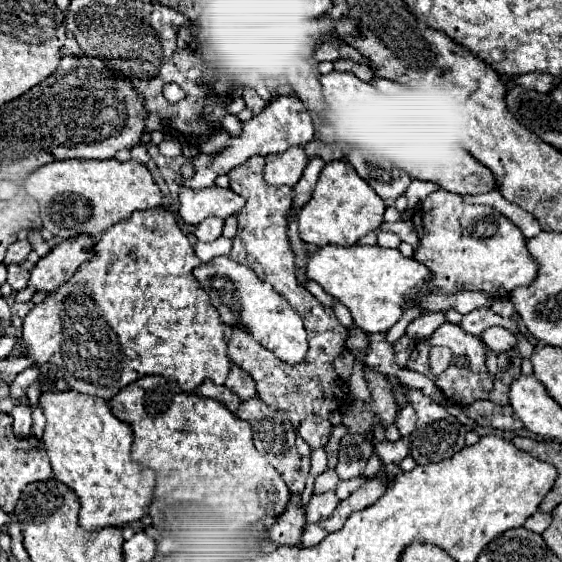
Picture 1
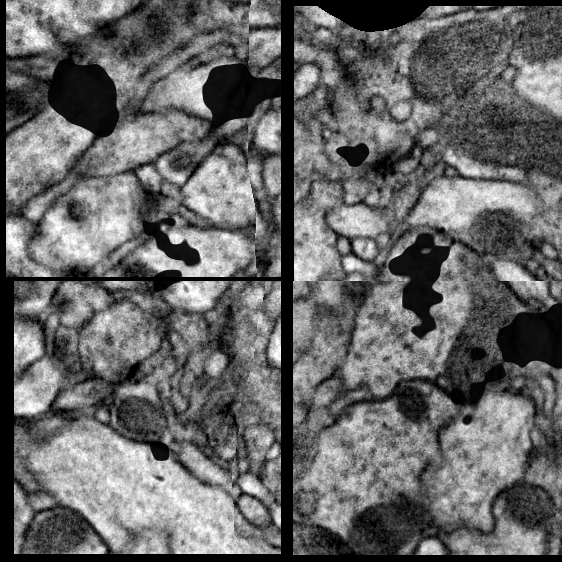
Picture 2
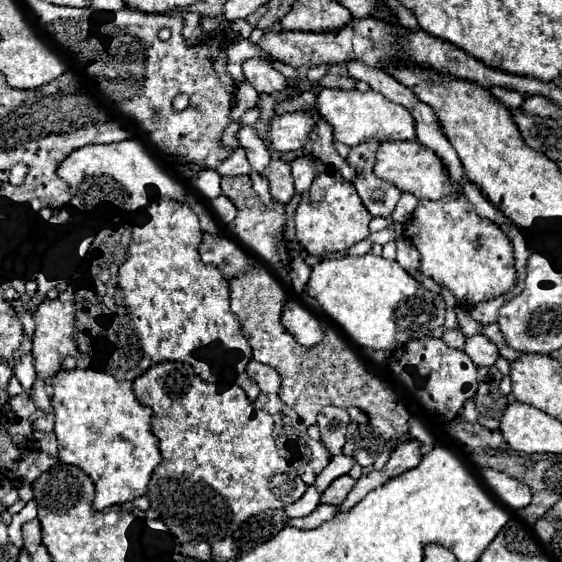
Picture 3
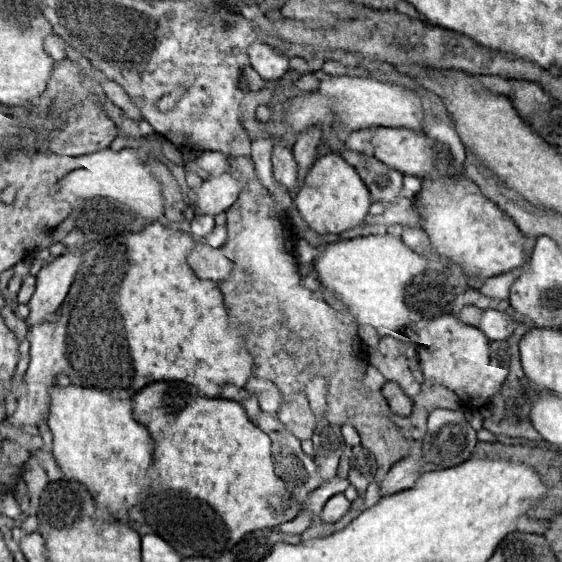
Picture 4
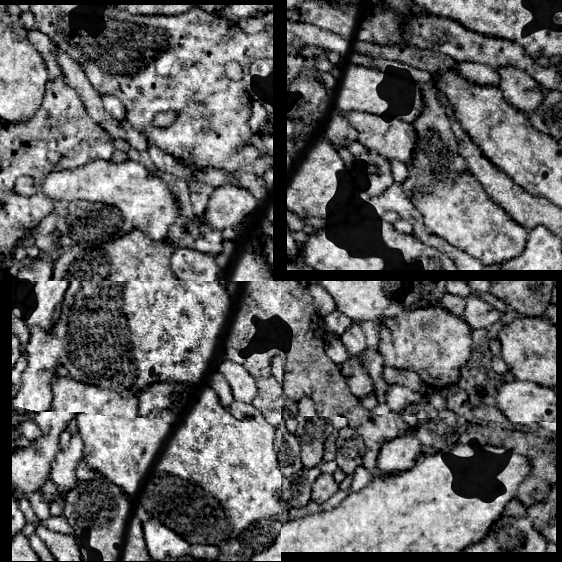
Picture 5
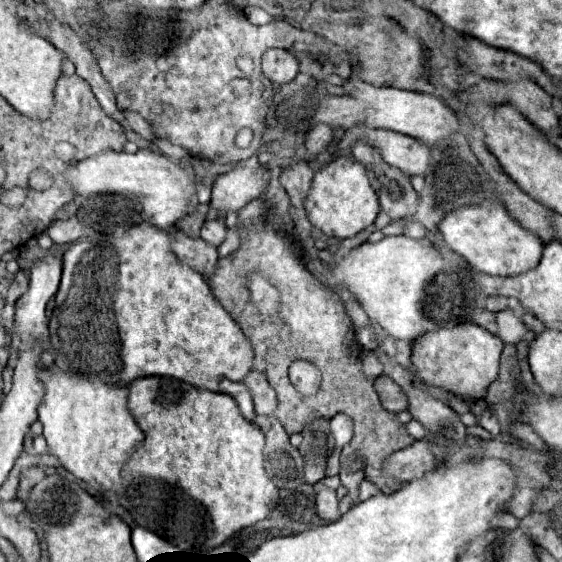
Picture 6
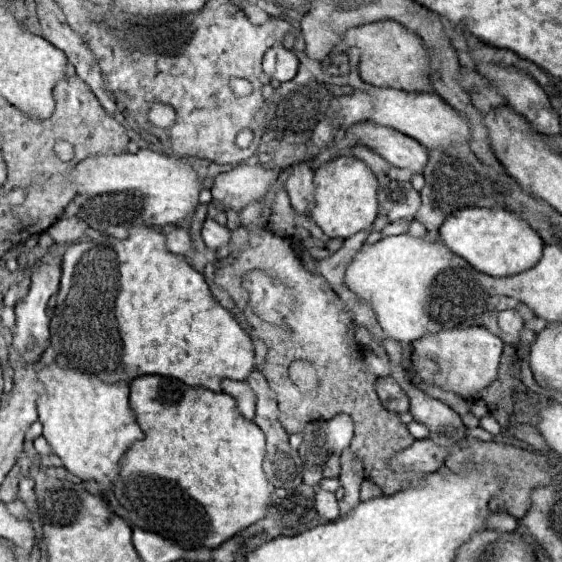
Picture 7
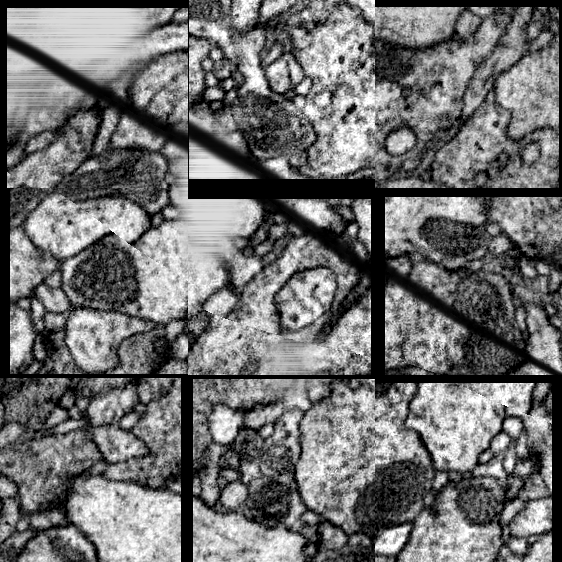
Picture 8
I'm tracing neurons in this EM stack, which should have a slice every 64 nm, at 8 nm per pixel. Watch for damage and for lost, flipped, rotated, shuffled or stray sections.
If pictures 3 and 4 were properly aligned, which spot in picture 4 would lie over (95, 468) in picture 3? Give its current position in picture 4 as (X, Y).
(93, 485)

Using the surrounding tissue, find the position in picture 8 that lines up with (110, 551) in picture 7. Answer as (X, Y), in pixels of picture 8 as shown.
(433, 546)

